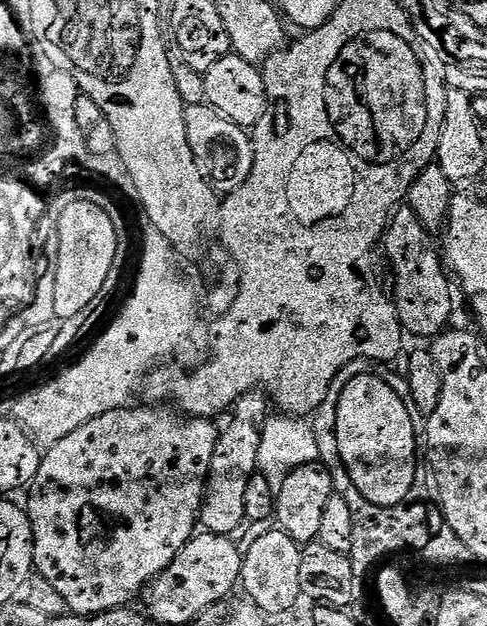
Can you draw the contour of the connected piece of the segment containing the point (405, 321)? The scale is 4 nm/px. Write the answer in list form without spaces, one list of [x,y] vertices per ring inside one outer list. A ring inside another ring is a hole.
[[[409,205],[397,207],[390,217],[390,224],[386,226],[386,234],[383,235],[381,246],[386,247],[386,255],[394,266],[394,291],[392,298],[394,307],[398,310],[398,316],[402,322],[403,332],[419,335],[427,341],[433,340],[451,326],[450,318],[454,315],[454,295],[450,292],[450,279],[447,268],[444,266],[444,259],[438,256],[438,247],[434,244],[435,236],[420,221]]]

